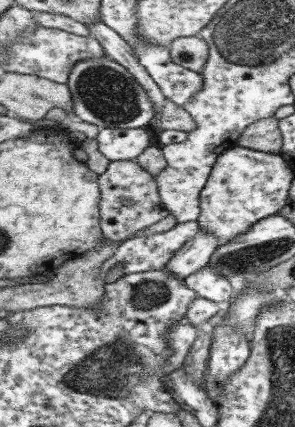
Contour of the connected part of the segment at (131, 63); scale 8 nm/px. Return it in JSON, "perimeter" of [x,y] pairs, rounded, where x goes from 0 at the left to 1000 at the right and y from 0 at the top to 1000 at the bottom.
{"perimeter":[[[319,49],[308,59],[305,82],[325,101],[353,110],[353,124],[363,133],[431,159],[444,178],[468,192],[468,199],[498,215],[498,230],[519,239],[519,258],[525,258],[522,283],[512,293],[522,297],[529,321],[536,309],[522,290],[539,286],[539,262],[566,239],[539,204],[505,178],[505,169],[471,148],[468,131],[451,112],[393,73],[383,73],[342,49]]]}

